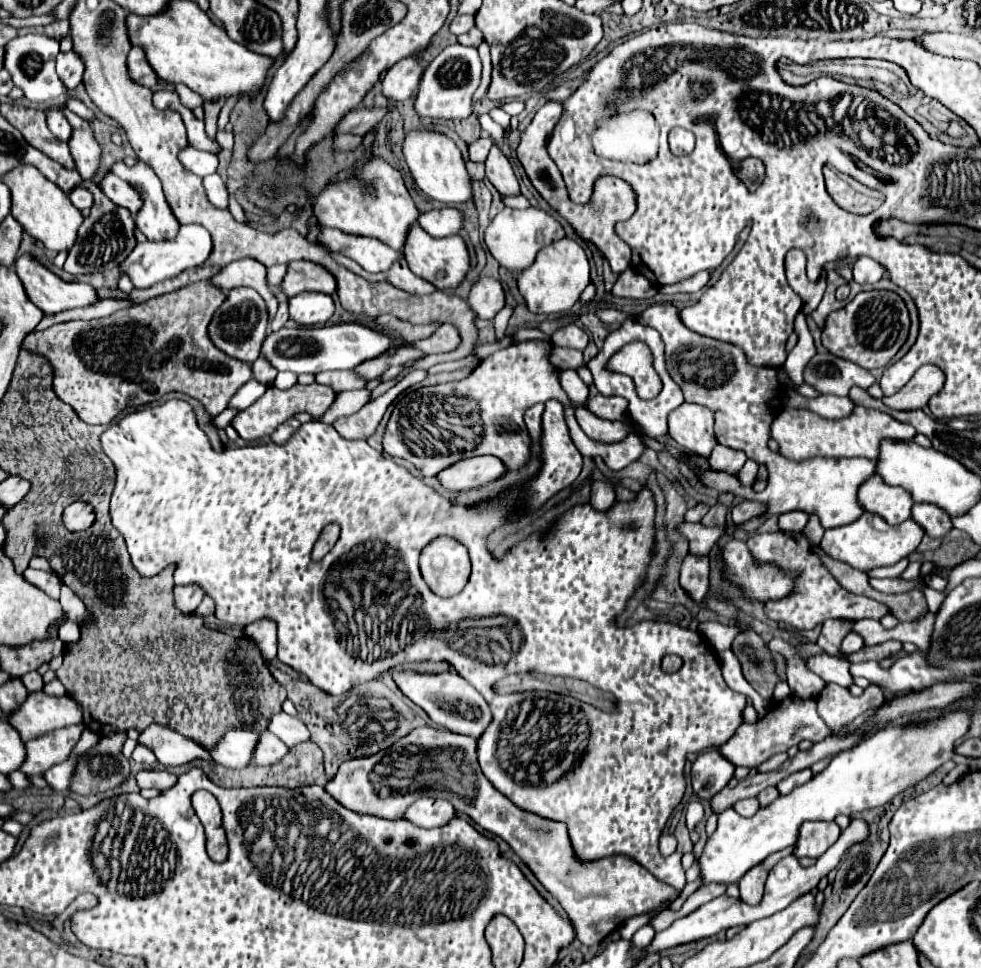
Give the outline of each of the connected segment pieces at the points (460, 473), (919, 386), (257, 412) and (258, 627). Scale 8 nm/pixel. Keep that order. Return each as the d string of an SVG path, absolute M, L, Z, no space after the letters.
M474 456L444 468L440 474L436 474L436 478L446 490L460 492L460 490L468 490L492 482L504 470L506 466L496 456Z
M926 364L912 376L912 380L900 392L892 396L884 396L882 402L896 410L924 408L931 396L942 389L944 382L944 372L938 366Z
M296 384L294 388L290 390L278 390L274 386L270 386L266 390L266 394L262 398L258 398L250 408L242 410L234 420L232 420L232 426L238 430L238 434L244 438L244 440L258 440L262 436L270 436L282 422L286 422L288 418L292 418L294 414L298 412L308 412L312 414L314 418L320 418L334 402L336 394L328 388L328 386L322 386L322 384L310 384L310 386L302 386L302 384Z
M268 618L256 620L244 628L244 636L258 644L264 660L276 658L276 622Z

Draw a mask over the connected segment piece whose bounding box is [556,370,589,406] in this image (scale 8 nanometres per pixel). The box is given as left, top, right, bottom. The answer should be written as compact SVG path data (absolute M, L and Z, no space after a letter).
M556 370L560 372L560 386L566 390L570 400L578 406L584 404L584 398L589 396L589 387L582 382L582 378L576 374L576 370Z

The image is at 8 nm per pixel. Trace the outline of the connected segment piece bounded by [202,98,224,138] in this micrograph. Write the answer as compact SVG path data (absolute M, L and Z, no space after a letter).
M220 98L220 102L204 102L202 106L204 106L206 132L208 132L210 138L214 138L214 134L216 134L216 130L218 130L216 122L218 122L218 114L220 114L220 110L222 110L222 106L224 106L224 98Z

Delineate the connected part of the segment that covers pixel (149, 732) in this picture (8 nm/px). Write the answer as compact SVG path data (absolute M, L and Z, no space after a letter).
M150 724L140 734L140 742L146 744L156 754L162 766L180 766L196 758L204 758L208 762L212 760L210 754L200 744L162 724Z

